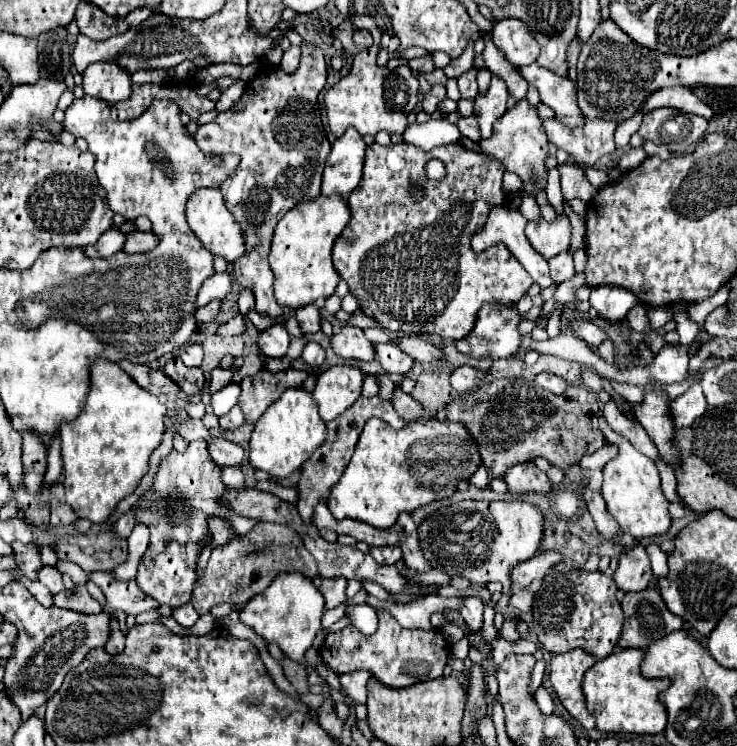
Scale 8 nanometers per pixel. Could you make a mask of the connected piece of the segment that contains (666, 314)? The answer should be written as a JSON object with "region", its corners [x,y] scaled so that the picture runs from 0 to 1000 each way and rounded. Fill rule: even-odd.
{"region":[[[897,410],[894,416],[881,413],[881,437],[883,437],[886,442],[894,442],[894,440],[902,437],[910,426],[913,426],[913,416],[905,413],[905,410]]]}

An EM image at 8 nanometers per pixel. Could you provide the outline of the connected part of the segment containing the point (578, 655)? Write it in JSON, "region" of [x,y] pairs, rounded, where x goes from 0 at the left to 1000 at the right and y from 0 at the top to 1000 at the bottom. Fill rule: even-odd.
{"region":[[[775,871],[767,877],[753,877],[748,882],[745,914],[758,933],[769,954],[791,971],[794,979],[807,976],[807,962],[794,949],[794,933],[788,928],[788,912],[794,901],[807,890],[807,882],[791,871]]]}

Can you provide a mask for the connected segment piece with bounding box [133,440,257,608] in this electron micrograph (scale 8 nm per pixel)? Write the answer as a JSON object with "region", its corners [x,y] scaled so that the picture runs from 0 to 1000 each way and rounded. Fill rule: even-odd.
{"region":[[[265,590],[256,592],[251,606],[235,603],[218,617],[205,657],[194,660],[183,673],[180,684],[186,700],[205,710],[202,735],[186,761],[186,783],[216,810],[240,815],[259,804],[259,794],[267,777],[265,759],[275,740],[270,727],[286,718],[281,702],[284,694],[294,692],[308,697],[319,716],[335,716],[341,708],[346,708],[349,697],[316,689],[316,684],[303,673],[305,657],[308,651],[300,643],[300,625],[286,619],[286,609],[281,609],[281,592]]]}

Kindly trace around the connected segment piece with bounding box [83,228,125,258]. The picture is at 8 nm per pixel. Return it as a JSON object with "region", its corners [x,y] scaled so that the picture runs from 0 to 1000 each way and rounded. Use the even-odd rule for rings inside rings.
{"region":[[[151,306],[151,308],[145,308],[145,314],[140,314],[134,319],[134,324],[129,324],[129,330],[118,330],[118,332],[113,332],[113,338],[121,346],[145,346],[145,343],[161,338],[167,332],[167,324],[170,324],[170,314]]]}

